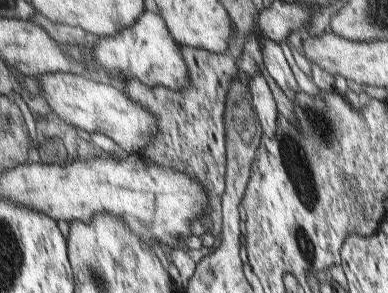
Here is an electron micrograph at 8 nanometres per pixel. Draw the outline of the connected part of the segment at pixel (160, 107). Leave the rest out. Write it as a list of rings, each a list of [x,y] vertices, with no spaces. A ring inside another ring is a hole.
[[[187,47],[187,63],[198,65],[200,77],[195,83],[181,90],[170,90],[166,87],[147,87],[142,81],[130,79],[123,85],[124,92],[131,101],[139,102],[145,109],[151,110],[158,118],[158,132],[141,155],[155,165],[175,169],[187,177],[197,179],[209,194],[210,213],[201,221],[207,232],[215,238],[222,237],[223,193],[226,192],[226,173],[228,172],[228,147],[224,125],[226,100],[230,84],[239,81],[242,71],[236,59],[227,51],[222,54],[204,49]]]

